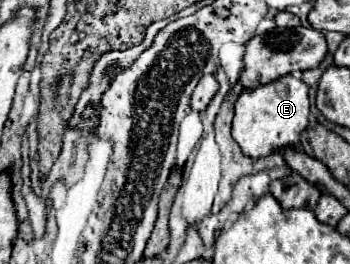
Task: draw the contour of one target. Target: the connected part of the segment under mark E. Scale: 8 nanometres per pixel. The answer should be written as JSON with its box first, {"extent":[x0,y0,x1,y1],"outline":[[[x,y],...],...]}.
{"extent":[232,75,308,159],"outline":[[[284,75],[274,83],[244,89],[238,95],[232,119],[232,137],[246,157],[262,159],[280,153],[286,147],[300,147],[300,135],[308,129],[308,115],[308,87],[292,75]]]}

